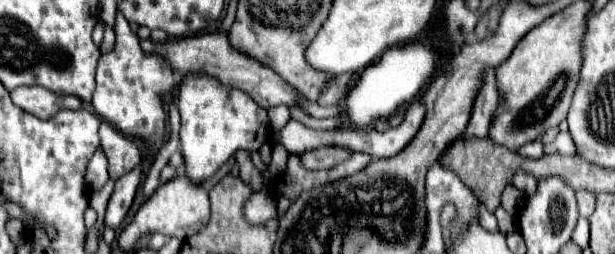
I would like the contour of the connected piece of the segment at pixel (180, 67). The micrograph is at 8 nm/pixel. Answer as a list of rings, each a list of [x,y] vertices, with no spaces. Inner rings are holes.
[[[223,31],[199,33],[199,35],[193,35],[193,37],[185,37],[185,39],[169,39],[163,45],[155,45],[155,43],[151,43],[151,39],[145,39],[145,41],[141,41],[141,49],[143,51],[155,51],[161,57],[165,57],[165,61],[173,67],[175,73],[187,75],[187,73],[205,71],[205,73],[217,77],[225,85],[239,87],[245,93],[249,93],[255,99],[255,103],[259,107],[263,107],[263,109],[271,109],[271,107],[277,107],[277,105],[301,107],[299,95],[297,95],[297,91],[295,91],[293,85],[289,85],[271,67],[267,67],[267,65],[259,63],[257,59],[241,53],[239,49],[231,47],[229,35],[223,33]]]

